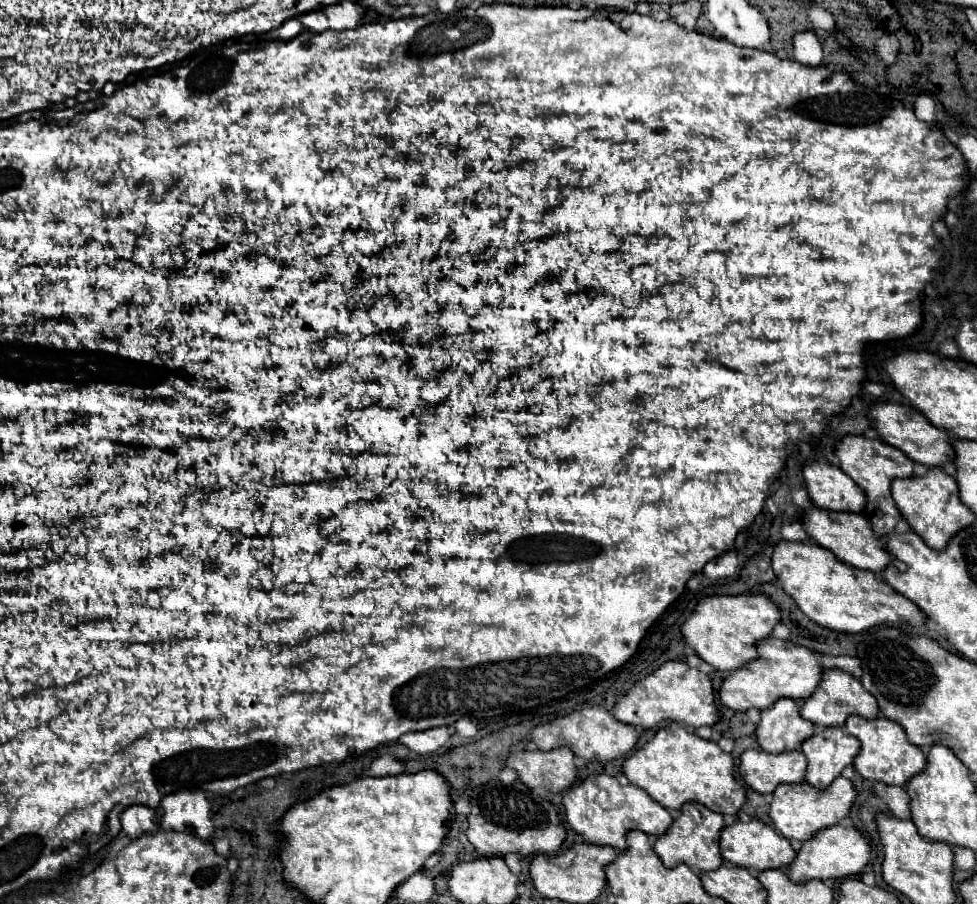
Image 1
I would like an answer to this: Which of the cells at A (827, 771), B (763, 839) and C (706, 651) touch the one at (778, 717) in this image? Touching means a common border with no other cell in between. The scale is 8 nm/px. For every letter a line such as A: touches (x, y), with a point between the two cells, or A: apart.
A: touches (807, 738)
B: apart
C: apart

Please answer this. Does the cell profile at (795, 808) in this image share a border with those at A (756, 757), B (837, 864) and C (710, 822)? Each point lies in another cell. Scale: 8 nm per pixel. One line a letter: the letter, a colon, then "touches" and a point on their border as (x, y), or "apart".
A: touches (784, 783)
B: touches (820, 829)
C: apart

